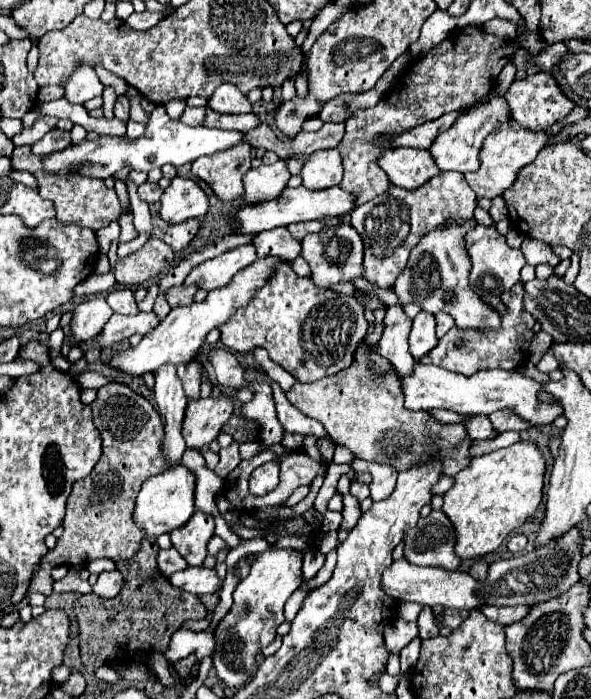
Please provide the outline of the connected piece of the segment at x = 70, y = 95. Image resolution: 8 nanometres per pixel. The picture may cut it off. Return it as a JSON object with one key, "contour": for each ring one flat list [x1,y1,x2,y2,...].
{"contour":[[90,66,76,68,64,86,64,98,70,104,84,104,94,96,100,96,102,92,104,92,104,86,100,84,94,68]]}

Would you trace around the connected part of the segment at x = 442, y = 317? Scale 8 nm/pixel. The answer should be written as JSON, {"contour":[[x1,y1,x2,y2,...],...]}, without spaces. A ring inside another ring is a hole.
{"contour":[[438,312,438,314,434,314,434,318,436,318,436,336,438,338,444,336,454,326,454,320,446,312]]}

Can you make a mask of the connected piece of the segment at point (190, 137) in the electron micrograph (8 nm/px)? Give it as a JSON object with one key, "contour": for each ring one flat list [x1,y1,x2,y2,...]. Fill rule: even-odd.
{"contour":[[156,106,150,114,150,124,146,126,146,132,138,140,126,140,126,138,110,138,102,136,98,142,86,140,84,144,70,144,68,148,60,152,52,152,44,156,44,168,46,172,56,174,70,174,78,172,80,176,94,176,94,178,108,178,114,176,122,166,130,164,134,170,152,170,160,168,164,164,172,164,176,168,194,162,198,156,220,152,222,148,230,148,238,142,242,142,242,132,226,132,226,130,214,130,204,126,186,126,178,120,168,118,164,106]]}

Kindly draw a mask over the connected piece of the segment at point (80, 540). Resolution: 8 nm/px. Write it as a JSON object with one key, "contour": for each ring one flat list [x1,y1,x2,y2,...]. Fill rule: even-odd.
{"contour":[[104,386,92,402,92,414,94,426,102,436,102,456,90,476,74,482,66,504,66,518,62,522,64,534,60,536,56,548,48,550,44,556,28,592,50,596,50,570,62,564,88,564,96,558,110,558,114,562,130,560,144,540,144,532,132,520,136,496,144,480,170,468,170,462,162,454,162,418,146,398,126,386],[148,440,156,446,156,452,148,452]]}

